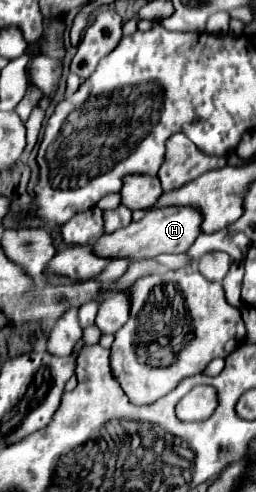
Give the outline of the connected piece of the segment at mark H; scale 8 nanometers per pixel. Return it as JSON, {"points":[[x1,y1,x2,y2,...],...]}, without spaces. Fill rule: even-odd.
{"points":[[164,207,164,209,154,209,148,211,140,221,132,221,128,227,122,227,110,235,100,235,92,251,94,255,116,261,116,259,132,259,132,261,142,261,148,257,158,257,162,253,182,253,186,251,196,237,200,235,200,223,202,215,192,209,192,207]]}

